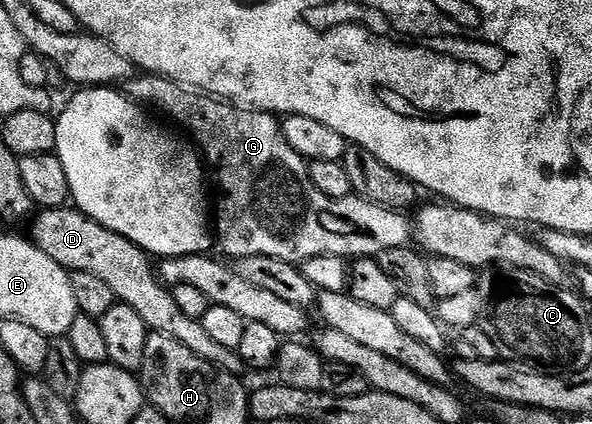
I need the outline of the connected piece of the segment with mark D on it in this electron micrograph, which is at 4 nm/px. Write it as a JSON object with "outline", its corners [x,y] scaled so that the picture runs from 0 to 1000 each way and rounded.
{"outline":[[[127,488],[78,491],[54,519],[54,526],[54,571],[93,613],[101,630],[118,644],[147,642],[167,653],[186,675],[199,712],[221,719],[221,729],[228,729],[228,738],[242,748],[253,783],[289,795],[302,804],[302,814],[316,814],[316,823],[323,823],[351,856],[367,861],[375,854],[372,849],[377,844],[373,816],[356,804],[356,795],[350,795],[340,759],[316,748],[299,726],[291,684],[269,665],[260,623],[258,630],[252,623],[253,604],[236,583],[215,568],[204,552],[194,552],[160,519],[147,514]]]}

